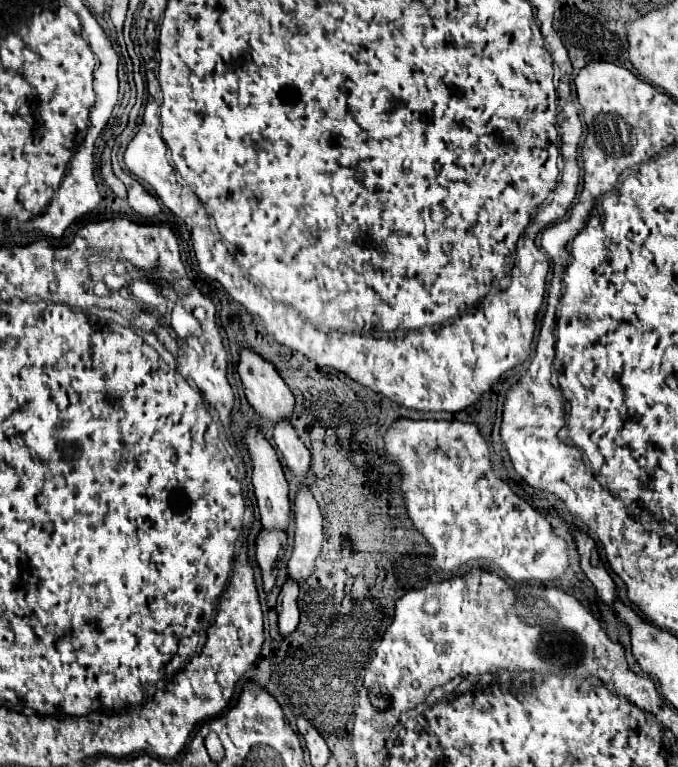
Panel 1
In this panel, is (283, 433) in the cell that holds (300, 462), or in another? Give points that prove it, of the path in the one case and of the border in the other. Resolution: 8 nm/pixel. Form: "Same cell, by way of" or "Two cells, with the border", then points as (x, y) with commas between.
Same cell, by way of (291, 449)

